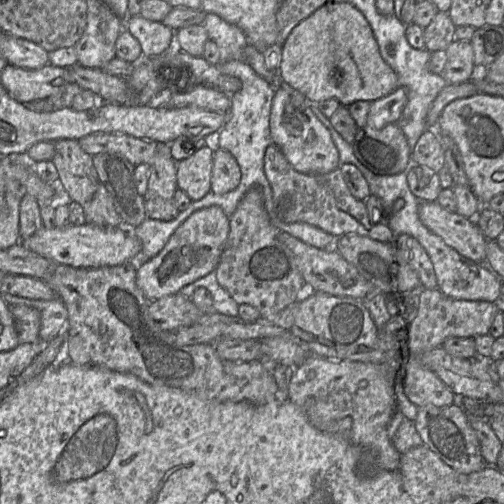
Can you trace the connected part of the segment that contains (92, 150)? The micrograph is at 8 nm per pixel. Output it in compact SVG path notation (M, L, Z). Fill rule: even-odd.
M93 133L80 138L78 143L81 149L91 156L99 153L117 153L127 158L134 166L149 165L155 156L158 144L115 133Z

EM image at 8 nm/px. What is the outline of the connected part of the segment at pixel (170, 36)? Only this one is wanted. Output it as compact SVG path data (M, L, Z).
M137 15L128 17L124 28L140 43L142 57L158 56L175 47L175 31L162 22L153 22Z

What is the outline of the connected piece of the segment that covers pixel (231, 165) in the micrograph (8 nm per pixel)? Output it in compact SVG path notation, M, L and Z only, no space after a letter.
M214 148L211 191L218 195L228 193L238 186L240 179L240 168L233 155L226 150Z

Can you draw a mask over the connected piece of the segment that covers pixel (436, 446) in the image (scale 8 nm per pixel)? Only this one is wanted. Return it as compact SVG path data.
M459 403L444 407L437 407L433 404L418 406L415 427L423 444L456 472L470 474L480 471L486 466L477 435L469 423L467 413Z

